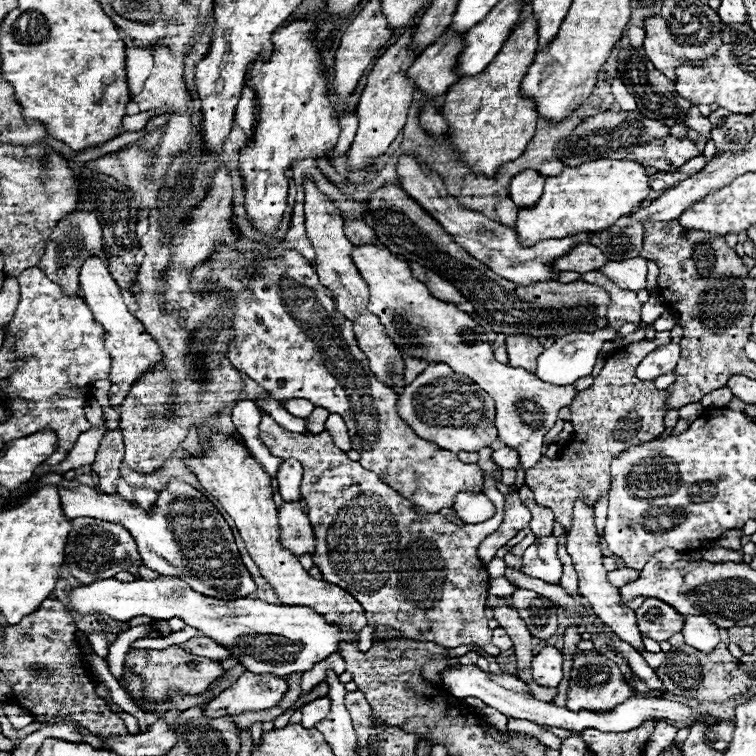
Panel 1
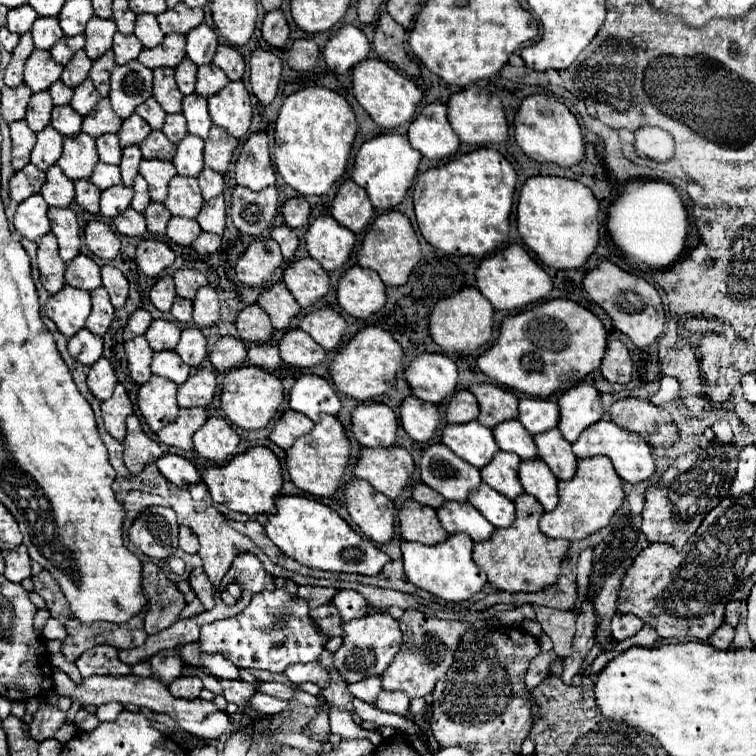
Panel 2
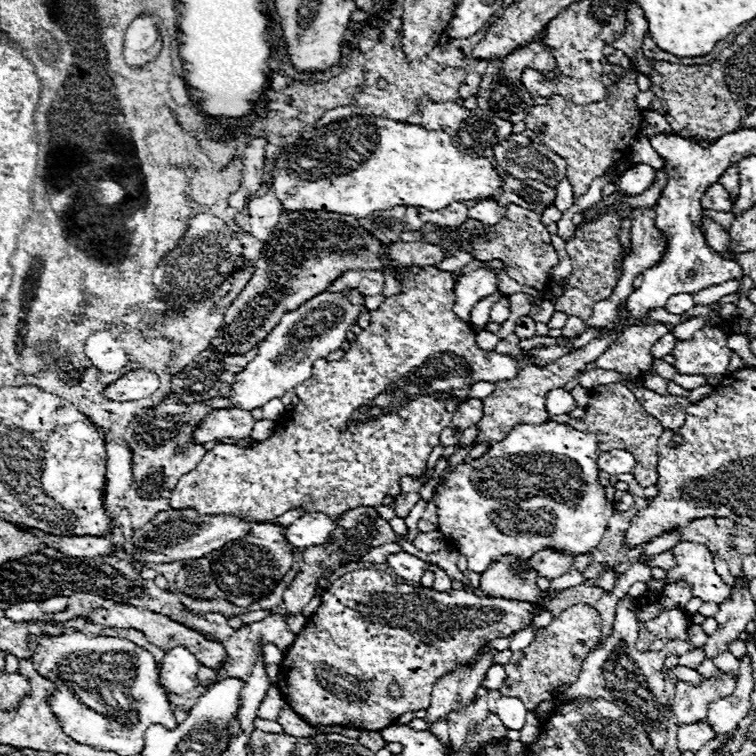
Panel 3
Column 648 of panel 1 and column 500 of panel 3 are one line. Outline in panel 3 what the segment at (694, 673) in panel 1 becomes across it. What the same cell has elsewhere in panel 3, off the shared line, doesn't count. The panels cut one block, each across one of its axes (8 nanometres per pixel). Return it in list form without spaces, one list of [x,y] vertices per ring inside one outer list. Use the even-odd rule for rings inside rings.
[[[578,604],[564,610],[546,628],[536,630],[536,636],[528,648],[512,654],[510,662],[504,666],[506,678],[500,694],[522,700],[524,706],[532,712],[542,700],[550,700],[554,694],[564,692],[578,680],[586,654],[598,644],[600,628],[602,618],[592,606]]]

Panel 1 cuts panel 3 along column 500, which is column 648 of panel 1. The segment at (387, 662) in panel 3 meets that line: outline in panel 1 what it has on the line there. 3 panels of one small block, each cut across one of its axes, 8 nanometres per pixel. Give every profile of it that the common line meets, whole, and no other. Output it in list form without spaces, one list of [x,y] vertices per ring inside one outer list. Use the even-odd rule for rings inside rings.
[[[646,598],[640,610],[636,610],[636,618],[640,632],[656,642],[668,640],[672,634],[680,632],[684,624],[684,616],[656,598]]]

